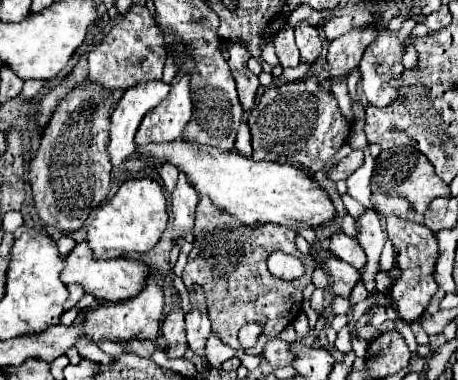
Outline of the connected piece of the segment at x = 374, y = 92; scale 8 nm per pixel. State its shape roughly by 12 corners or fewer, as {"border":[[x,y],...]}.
{"border":[[416,21],[380,31],[364,51],[360,73],[366,101],[398,97],[402,45]]}

